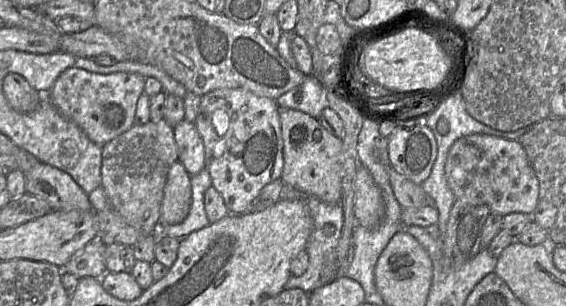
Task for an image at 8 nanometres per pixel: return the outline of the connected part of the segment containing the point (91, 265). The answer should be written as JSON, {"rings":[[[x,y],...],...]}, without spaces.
{"rings":[[[96,236],[79,253],[75,254],[61,270],[71,273],[79,279],[84,277],[101,279],[107,272],[105,266],[106,248],[107,246],[100,237]]]}

